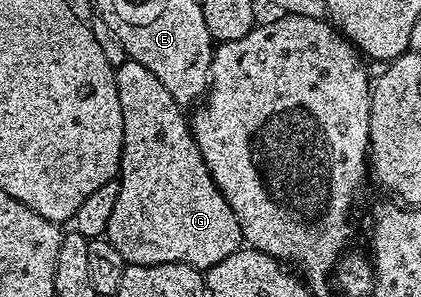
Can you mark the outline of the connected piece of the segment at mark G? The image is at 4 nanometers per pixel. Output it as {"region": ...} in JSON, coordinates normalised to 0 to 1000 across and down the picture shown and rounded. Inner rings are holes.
{"region":[[[295,199],[287,219],[273,222],[273,239],[280,347],[290,347],[295,478],[280,586],[280,684],[271,684],[271,714],[261,724],[254,811],[306,892],[432,886],[489,912],[508,899],[508,886],[527,886],[537,859],[556,859],[556,845],[575,835],[580,795],[556,710],[546,710],[546,684],[537,684],[480,535],[480,508],[470,508],[439,370],[418,343],[413,320],[375,279],[375,263],[337,226],[337,212]]]}

